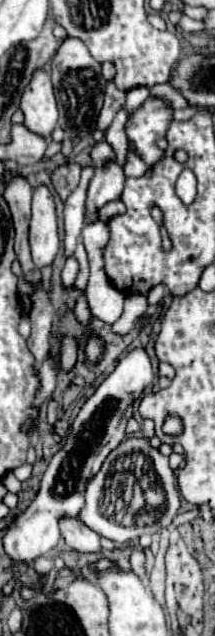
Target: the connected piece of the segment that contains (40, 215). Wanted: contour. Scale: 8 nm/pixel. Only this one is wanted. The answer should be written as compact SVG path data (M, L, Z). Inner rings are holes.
M38 186L32 196L32 222L30 222L30 250L38 268L50 266L58 254L60 238L54 212L54 198L46 186Z

